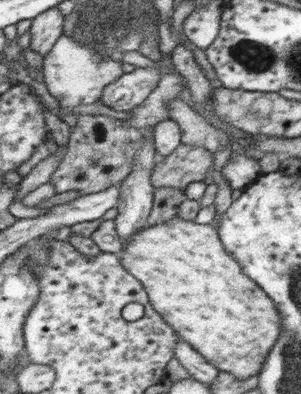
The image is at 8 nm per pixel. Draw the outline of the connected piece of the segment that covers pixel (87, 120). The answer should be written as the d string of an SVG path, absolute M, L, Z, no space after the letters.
M87 115L77 119L77 127L69 139L68 152L50 177L56 193L80 191L84 194L100 192L121 183L130 174L134 158L143 145L142 131L126 128L123 121L108 115Z

